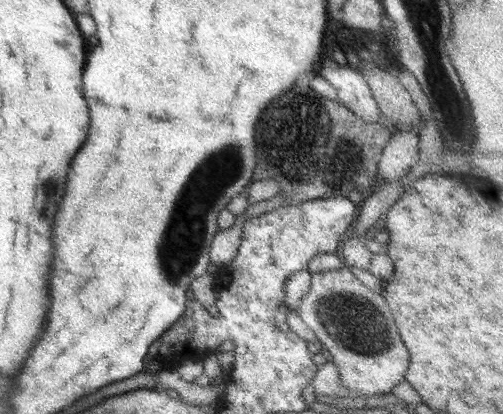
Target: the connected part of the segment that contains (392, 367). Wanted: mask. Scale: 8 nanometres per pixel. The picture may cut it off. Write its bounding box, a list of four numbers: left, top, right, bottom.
[293,268,409,398]

